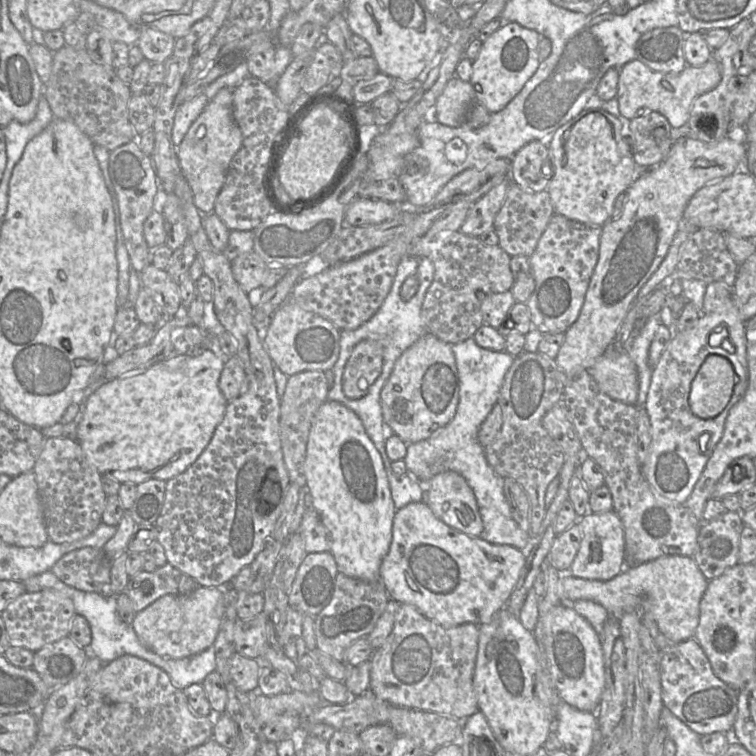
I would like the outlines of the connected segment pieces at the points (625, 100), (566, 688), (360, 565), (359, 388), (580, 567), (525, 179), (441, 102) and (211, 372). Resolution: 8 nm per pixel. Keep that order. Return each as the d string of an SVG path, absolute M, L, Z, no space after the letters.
M713 57L699 67L686 65L679 73L654 71L643 62L635 59L620 68L616 95L619 111L628 120L648 112L657 111L668 119L672 127L682 127L689 120L690 108L694 100L701 94L715 88L720 80L721 69Z
M561 604L538 619L533 634L545 651L561 700L581 711L596 713L605 687L605 673L600 637L592 625L573 607Z
M326 400L316 411L309 429L305 458L306 485L313 506L328 530L338 572L373 582L380 579L380 566L389 551L396 512L383 460L367 435L360 418L340 402Z
M374 339L360 341L353 348L342 375L342 390L350 399L363 397L380 375L384 346Z
M616 512L585 514L577 521L581 532L578 553L571 565L573 576L589 580L608 581L627 571L624 528Z
M530 141L511 158L510 181L528 192L547 190L553 174L547 141Z
M452 77L436 100L436 120L450 127L461 126L475 102L475 90L468 81Z
M203 348L195 353L173 355L168 359L155 363L141 374L105 381L88 397L83 412L77 420L77 441L88 462L94 465L101 475L112 476L120 483L132 482L140 484L148 479L167 481L183 473L197 460L209 444L215 428L224 417L227 400L220 391L218 384L223 365L222 356L217 356L212 350Z

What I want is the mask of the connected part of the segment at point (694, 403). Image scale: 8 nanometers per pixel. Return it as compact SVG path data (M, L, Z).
M718 355L708 356L692 381L689 406L701 419L719 415L728 405L735 386L732 363Z

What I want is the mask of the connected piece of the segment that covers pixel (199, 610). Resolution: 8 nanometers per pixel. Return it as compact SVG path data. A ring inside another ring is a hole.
M199 586L188 594L160 597L136 614L132 627L145 647L160 656L179 659L198 654L213 646L223 615L222 586Z

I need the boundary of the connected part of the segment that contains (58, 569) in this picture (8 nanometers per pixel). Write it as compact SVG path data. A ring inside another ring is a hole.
M84 547L62 556L50 571L71 587L85 592L97 592L97 589L100 589L102 585L110 583L113 559L109 558L102 548Z

